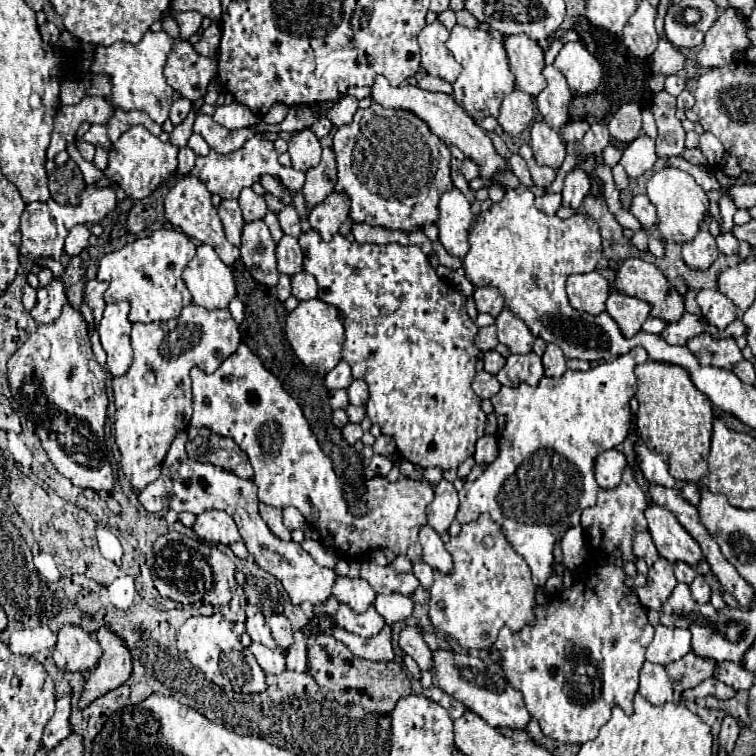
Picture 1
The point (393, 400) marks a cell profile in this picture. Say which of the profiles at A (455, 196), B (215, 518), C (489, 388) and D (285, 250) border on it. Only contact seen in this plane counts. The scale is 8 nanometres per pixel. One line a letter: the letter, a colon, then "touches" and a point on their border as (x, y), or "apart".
A: apart
B: apart
C: touches (473, 389)
D: touches (301, 252)

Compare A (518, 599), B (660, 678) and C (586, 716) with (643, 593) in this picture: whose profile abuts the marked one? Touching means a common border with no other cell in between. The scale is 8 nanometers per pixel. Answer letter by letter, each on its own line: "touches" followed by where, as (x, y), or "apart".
A: apart
B: apart
C: touches (637, 597)

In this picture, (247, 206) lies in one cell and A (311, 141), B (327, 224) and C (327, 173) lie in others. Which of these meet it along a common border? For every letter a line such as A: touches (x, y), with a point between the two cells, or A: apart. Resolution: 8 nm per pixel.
A: apart
B: apart
C: apart

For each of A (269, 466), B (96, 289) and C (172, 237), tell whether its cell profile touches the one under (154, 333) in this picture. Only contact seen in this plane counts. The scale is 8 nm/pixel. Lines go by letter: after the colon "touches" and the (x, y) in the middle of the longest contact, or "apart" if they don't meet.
A: touches (208, 372)
B: apart
C: touches (163, 320)

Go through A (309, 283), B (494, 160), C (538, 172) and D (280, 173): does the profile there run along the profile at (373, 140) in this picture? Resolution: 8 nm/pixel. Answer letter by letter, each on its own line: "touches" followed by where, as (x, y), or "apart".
A: apart
B: touches (416, 115)
C: apart
D: apart

